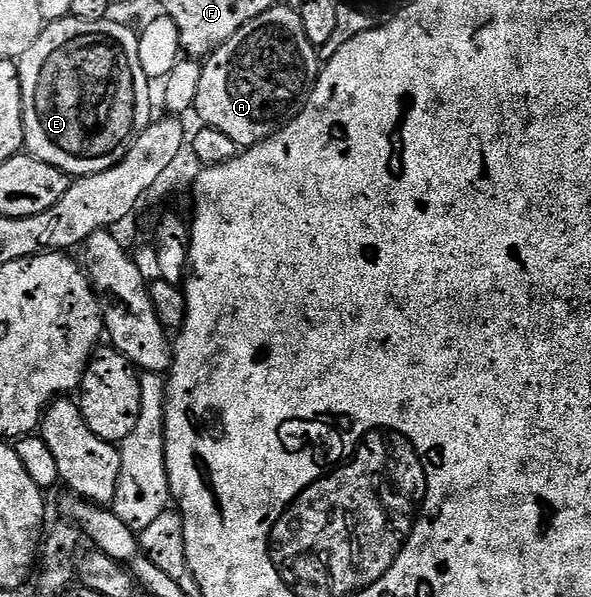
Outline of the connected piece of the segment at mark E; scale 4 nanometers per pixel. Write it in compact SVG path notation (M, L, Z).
M69 16L49 22L40 39L16 61L22 88L25 152L71 178L96 175L113 168L127 155L138 134L152 122L152 81L141 67L139 34L114 20L85 21Z

